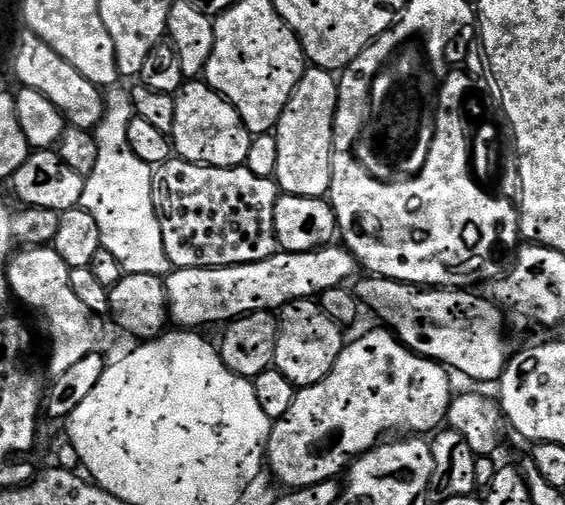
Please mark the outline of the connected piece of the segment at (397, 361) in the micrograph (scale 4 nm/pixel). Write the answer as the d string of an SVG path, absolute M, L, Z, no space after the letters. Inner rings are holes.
M379 329L380 331L368 331L361 339L356 339L347 344L344 352L338 357L338 361L334 365L334 369L330 369L330 373L326 377L322 377L322 381L318 381L309 387L302 387L297 390L294 397L294 405L290 405L290 409L286 409L286 413L282 418L275 420L272 424L272 432L268 438L268 449L266 452L266 467L270 472L276 474L276 479L280 483L285 483L285 488L295 489L305 487L306 485L318 485L318 481L326 481L327 479L335 479L345 474L346 468L353 461L360 458L361 455L372 450L377 446L391 431L400 431L396 433L429 433L435 432L448 418L448 406L452 404L454 398L454 390L452 391L452 379L449 368L442 363L437 363L435 359L428 359L425 355L420 355L416 351L412 351L402 342L399 335L391 329Z

